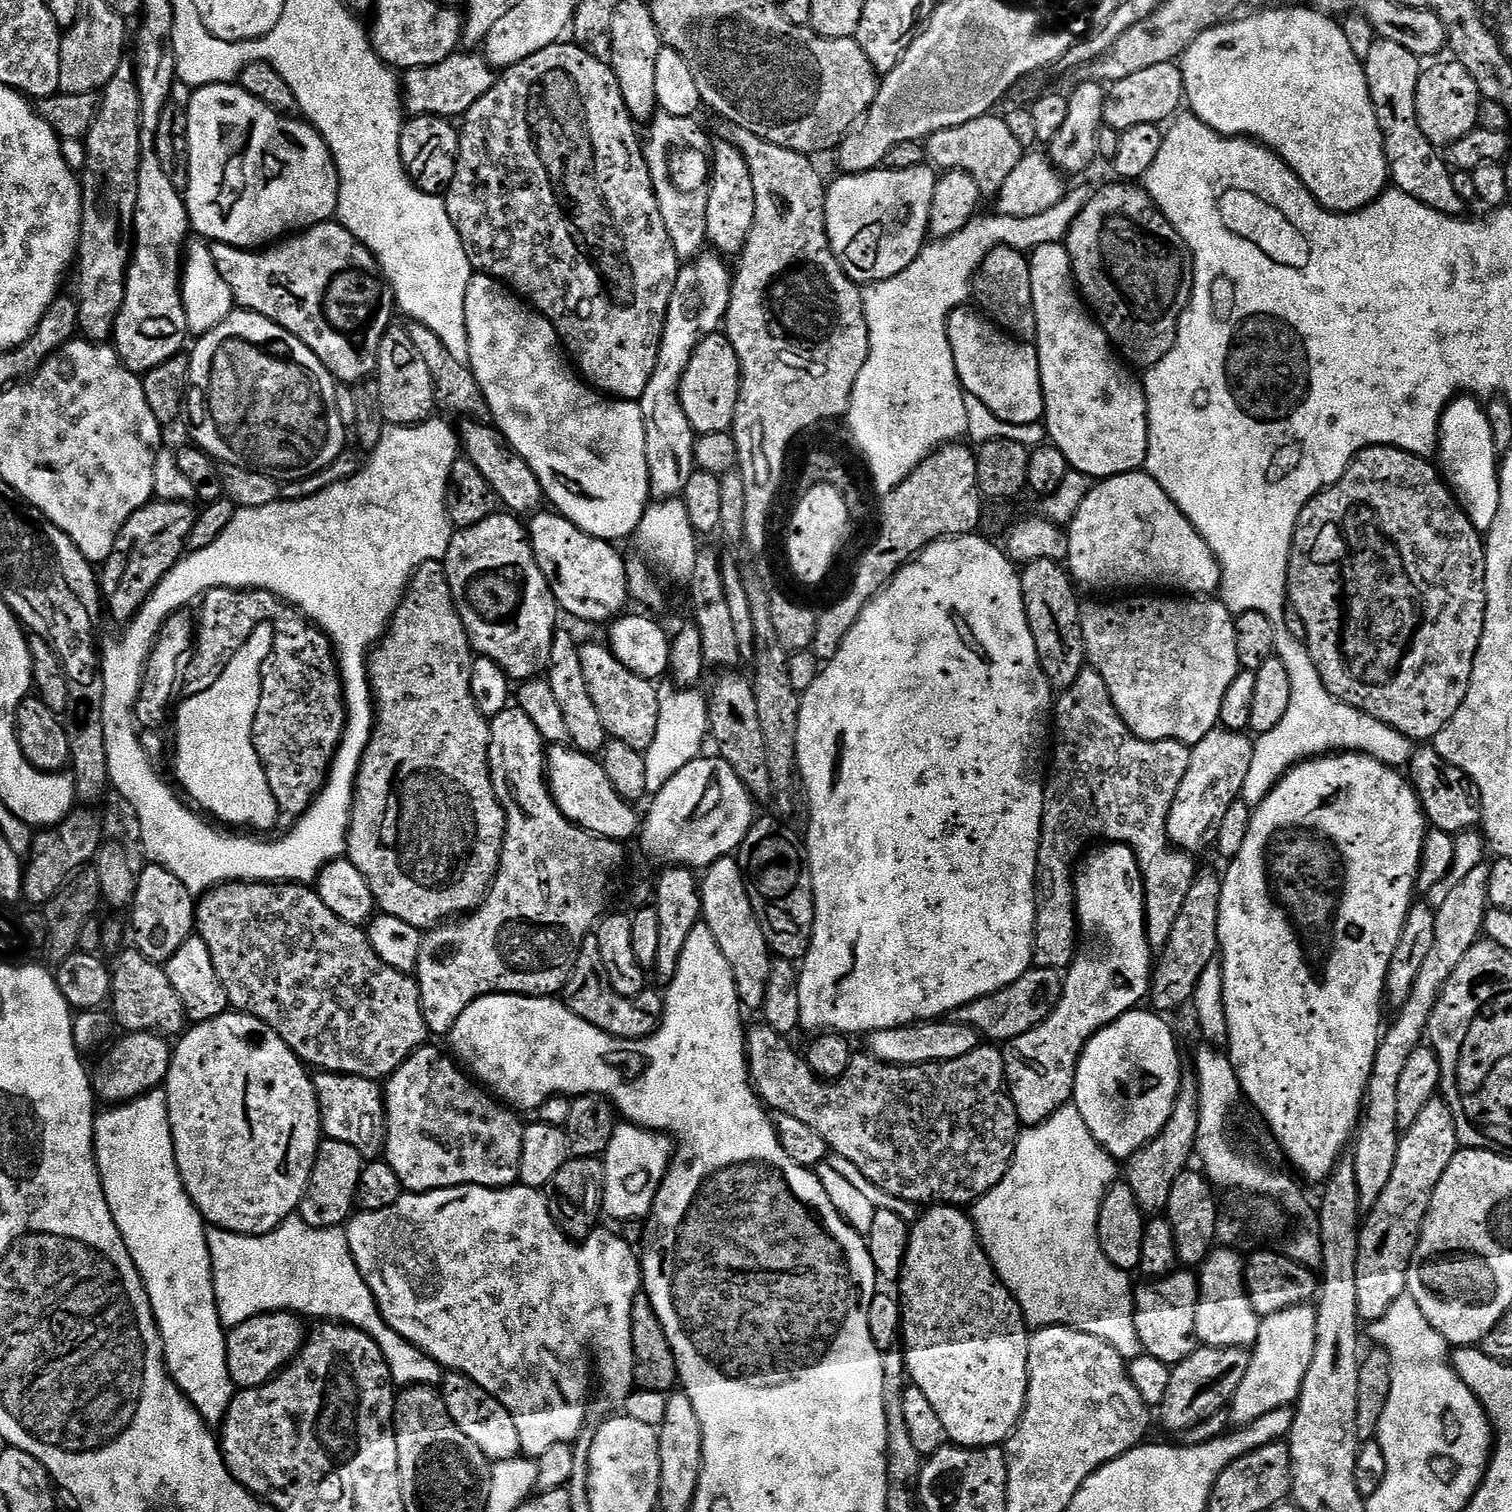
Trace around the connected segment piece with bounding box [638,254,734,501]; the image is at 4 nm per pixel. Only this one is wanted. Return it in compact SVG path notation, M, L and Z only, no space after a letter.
M701 254L691 262L681 267L674 294L670 294L670 306L668 307L668 321L664 327L662 346L658 350L658 362L654 366L654 374L646 386L646 390L638 401L644 415L644 429L646 430L646 462L648 463L648 481L650 493L657 501L674 500L683 497L694 469L694 446L696 445L697 433L692 431L690 418L686 418L686 410L682 408L680 401L680 383L686 374L686 366L690 366L690 358L694 350L706 337L721 331L724 317L728 314L730 298L732 297L733 269L723 264L725 261L719 255Z

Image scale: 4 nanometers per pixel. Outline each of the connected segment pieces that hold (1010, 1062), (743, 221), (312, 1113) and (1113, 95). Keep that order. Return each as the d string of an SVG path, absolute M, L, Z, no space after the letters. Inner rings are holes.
M1108 842L1100 846L1097 852L1091 852L1079 861L1074 872L1076 919L1083 943L1079 945L1076 956L1066 969L1062 999L1050 1018L1046 1018L1046 1022L1008 1041L1002 1048L1008 1095L1011 1096L1021 1125L1024 1126L1048 1120L1073 1099L1076 1090L1076 1063L1084 1053L1088 1041L1097 1036L1106 1025L1133 1011L1139 1005L1136 1003L1143 996L1145 999L1150 992L1154 952L1148 943L1144 914L1144 876L1140 873L1140 864L1126 844Z
M735 143L720 144L710 152L710 183L706 189L708 244L725 257L743 252L754 222L754 186L748 164Z
M229 1010L223 1016L213 1020L201 1020L195 1026L189 1027L175 1041L172 1061L168 1067L168 1078L162 1085L162 1091L168 1099L168 1117L174 1142L174 1154L178 1174L184 1183L186 1194L192 1199L192 1204L200 1212L205 1225L221 1228L227 1232L236 1232L240 1236L265 1236L277 1226L284 1223L299 1209L300 1199L308 1189L308 1179L316 1161L316 1151L320 1149L322 1131L320 1127L320 1103L316 1097L316 1085L313 1077L308 1076L309 1069L296 1051L277 1034L266 1022L245 1012Z
M1179 63L1149 66L1147 70L1130 74L1130 78L1122 78L1107 89L1104 97L1104 124L1119 133L1134 126L1160 126L1163 120L1171 121L1181 111L1180 104L1182 108L1185 100L1184 75L1180 72Z

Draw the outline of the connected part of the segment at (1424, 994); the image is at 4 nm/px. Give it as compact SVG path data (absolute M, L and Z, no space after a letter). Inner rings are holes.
M1488 862L1474 866L1474 870L1470 870L1470 874L1466 874L1466 878L1462 878L1462 882L1450 890L1446 902L1435 909L1434 948L1418 971L1408 1000L1398 1010L1397 1016L1400 1017L1389 1032L1387 1029L1383 1033L1376 1051L1352 1150L1361 1209L1371 1210L1376 1205L1378 1198L1382 1198L1382 1190L1386 1190L1386 1182L1390 1182L1390 1174L1394 1174L1394 1158L1398 1154L1402 1135L1398 1126L1398 1081L1410 1054L1414 1054L1414 1050L1425 1043L1428 1019L1430 1014L1434 1014L1434 1006L1438 1006L1438 998L1444 993L1446 982L1454 970L1458 970L1458 962L1462 962L1462 958L1466 958L1468 951L1481 939L1484 919L1490 910L1488 891L1491 870L1492 864Z

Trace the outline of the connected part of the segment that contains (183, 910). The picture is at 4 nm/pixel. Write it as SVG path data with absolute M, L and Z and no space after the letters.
M149 863L148 869L139 873L136 881L136 896L132 900L130 913L132 913L132 932L136 935L134 947L137 952L141 952L148 960L153 960L158 965L163 965L175 952L182 942L186 942L188 937L193 935L196 923L196 904L193 893L186 890L186 886L170 870L161 868L160 865Z

